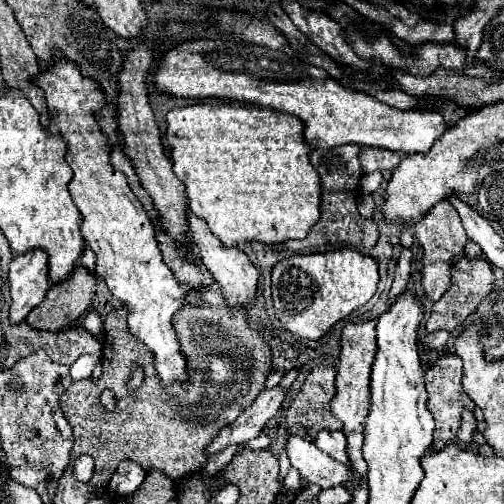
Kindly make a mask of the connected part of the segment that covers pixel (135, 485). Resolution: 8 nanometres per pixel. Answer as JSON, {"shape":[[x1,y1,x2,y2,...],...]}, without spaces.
{"shape":[[123,461,123,463,119,463,117,471,111,477,109,493,129,495,129,493,133,493,133,491,139,489,139,485,143,483,143,479,145,479,145,469,141,469,133,461]]}

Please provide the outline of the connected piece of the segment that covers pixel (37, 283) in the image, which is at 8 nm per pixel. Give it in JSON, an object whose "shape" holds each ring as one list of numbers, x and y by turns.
{"shape":[[43,249,15,255,9,265,9,289,13,299,9,307,11,325,23,321,27,313,43,301,49,285,47,255]]}

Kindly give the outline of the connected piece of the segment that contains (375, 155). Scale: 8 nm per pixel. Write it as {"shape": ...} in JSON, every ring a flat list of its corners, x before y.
{"shape":[[365,149,361,151,361,165,365,173,373,171,393,171,401,163,397,153,389,153,387,149]]}

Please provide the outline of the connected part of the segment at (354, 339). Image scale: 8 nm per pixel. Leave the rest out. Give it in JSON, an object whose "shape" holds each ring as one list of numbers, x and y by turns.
{"shape":[[363,321,363,323,349,323,345,325,341,333,341,355,339,355,339,369,337,369,337,395,331,401,331,411,337,419,345,423,343,431,347,435,347,453,351,459,351,469,357,469,361,477,365,477,365,461,361,455,363,445,363,427,365,417,369,413,369,377,371,377,371,365,377,353,377,341,375,341,375,321]]}

